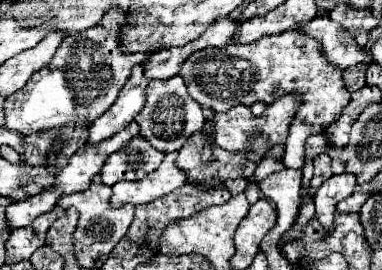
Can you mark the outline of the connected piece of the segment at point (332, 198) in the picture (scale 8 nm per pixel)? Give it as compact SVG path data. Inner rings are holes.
M333 174L321 188L315 192L315 206L317 206L317 220L325 230L331 230L335 206L337 202L345 200L355 190L353 174Z

